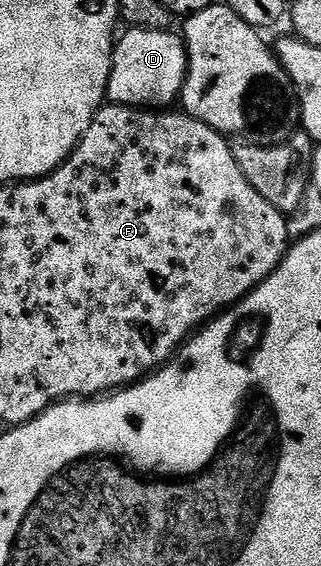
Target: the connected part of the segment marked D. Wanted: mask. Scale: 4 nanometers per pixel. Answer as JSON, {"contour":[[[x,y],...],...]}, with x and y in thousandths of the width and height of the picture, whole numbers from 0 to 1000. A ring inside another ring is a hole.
{"contour":[[[402,48],[396,55],[358,72],[349,87],[333,175],[427,194],[511,194],[545,186],[586,129],[586,88],[570,69],[536,53],[495,57]]]}

